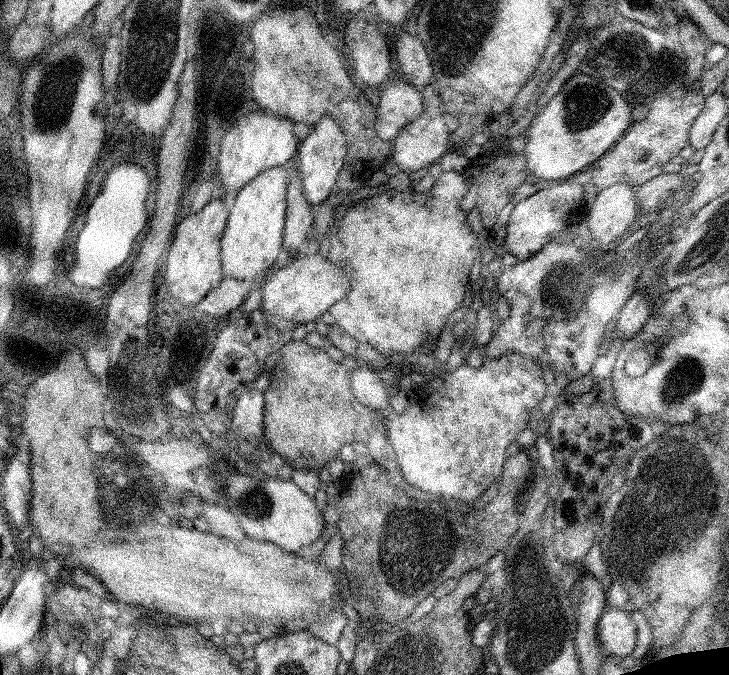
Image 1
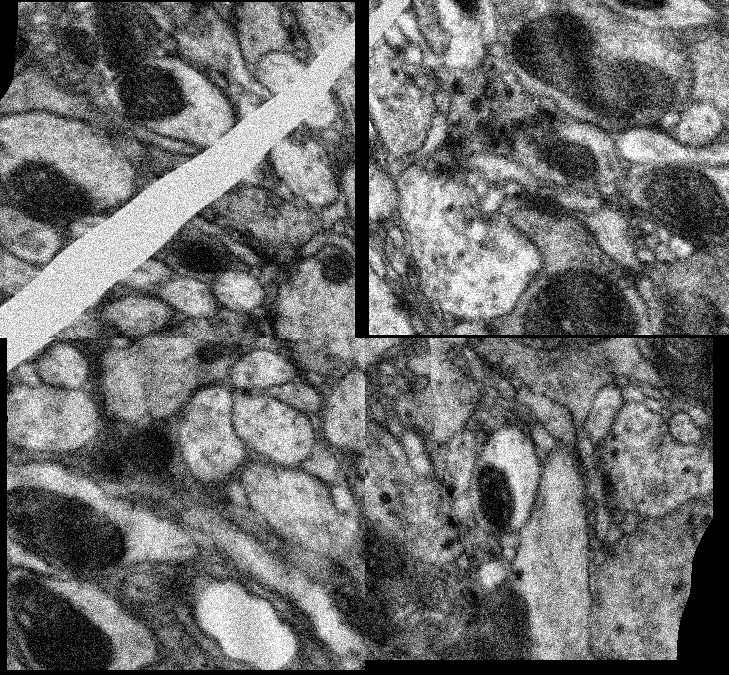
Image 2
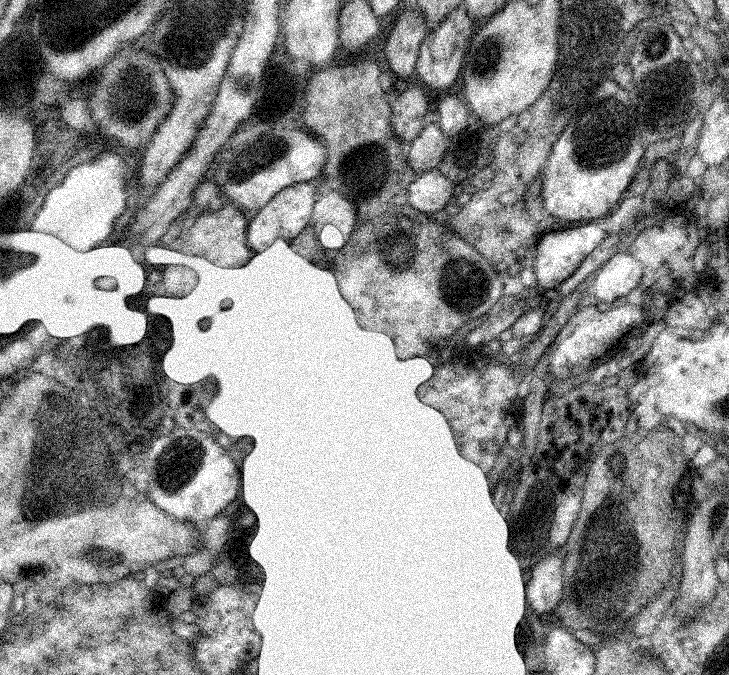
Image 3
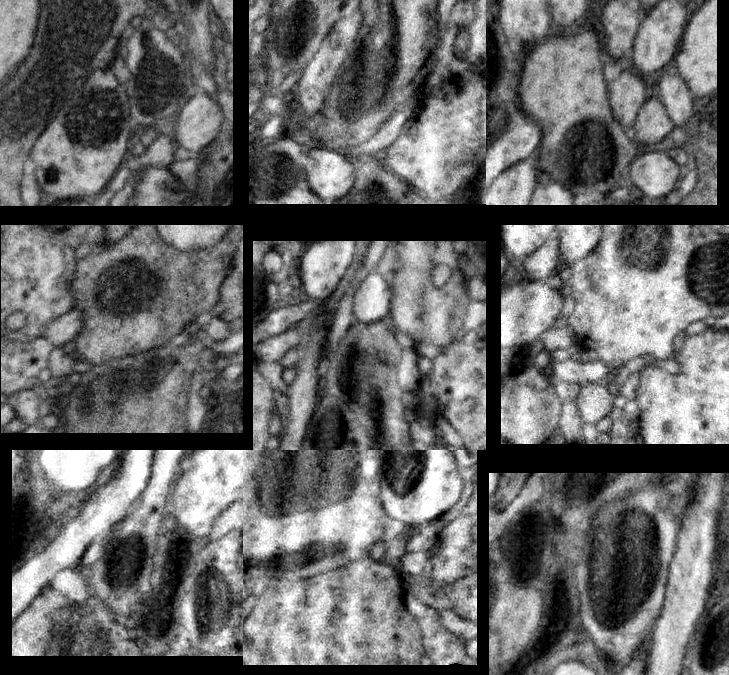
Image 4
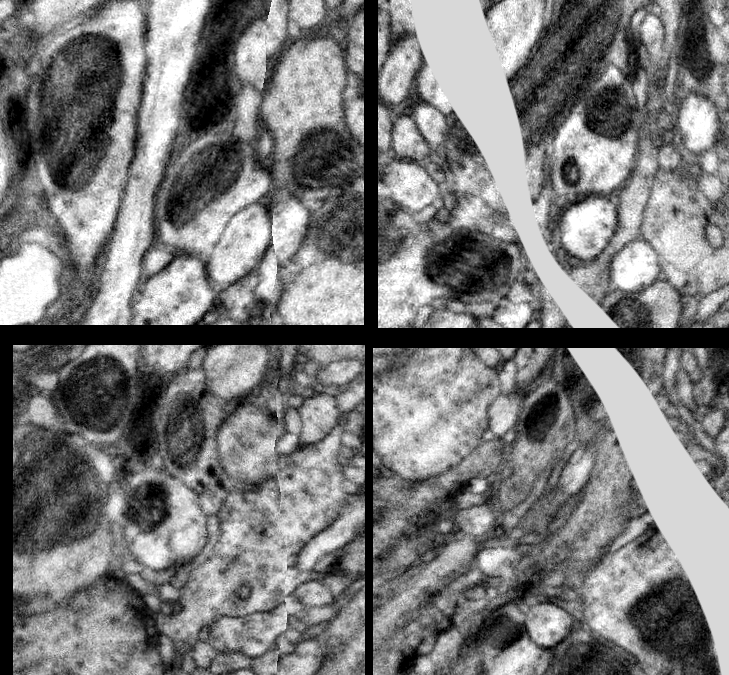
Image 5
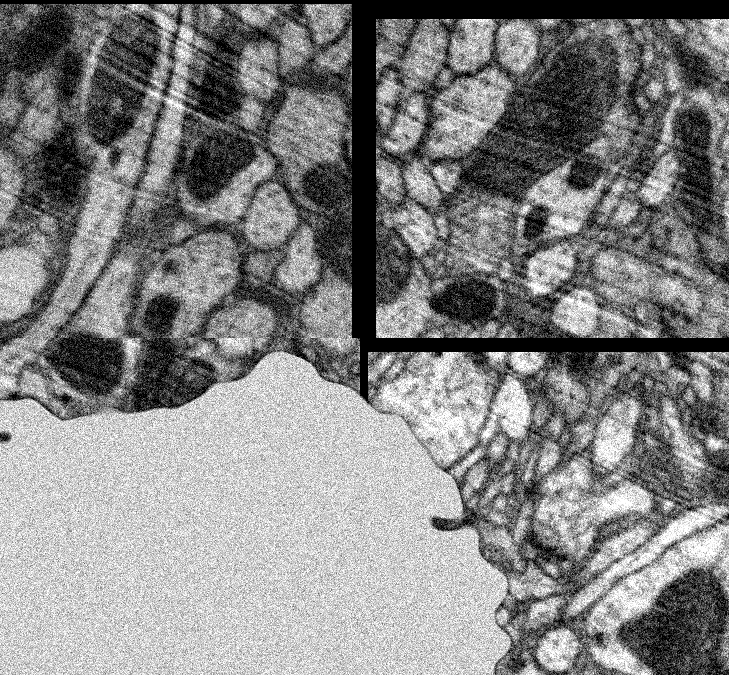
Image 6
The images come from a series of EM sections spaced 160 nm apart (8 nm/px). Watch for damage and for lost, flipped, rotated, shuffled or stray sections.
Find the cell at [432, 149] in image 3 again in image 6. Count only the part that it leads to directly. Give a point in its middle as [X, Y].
[422, 187]

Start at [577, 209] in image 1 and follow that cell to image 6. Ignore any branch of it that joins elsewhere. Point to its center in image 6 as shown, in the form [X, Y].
[547, 268]

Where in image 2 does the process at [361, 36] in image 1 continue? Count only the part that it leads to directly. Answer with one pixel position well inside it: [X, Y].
[138, 316]

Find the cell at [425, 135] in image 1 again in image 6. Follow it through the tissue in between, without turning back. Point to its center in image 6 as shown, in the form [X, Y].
[415, 225]

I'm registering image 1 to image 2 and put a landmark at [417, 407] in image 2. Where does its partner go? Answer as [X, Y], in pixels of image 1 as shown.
[306, 385]

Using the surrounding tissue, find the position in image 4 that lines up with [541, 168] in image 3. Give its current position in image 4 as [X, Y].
[43, 144]

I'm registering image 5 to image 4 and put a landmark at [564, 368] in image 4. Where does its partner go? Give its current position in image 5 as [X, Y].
[292, 375]

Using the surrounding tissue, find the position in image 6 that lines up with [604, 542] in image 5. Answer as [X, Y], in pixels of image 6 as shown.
[624, 566]

